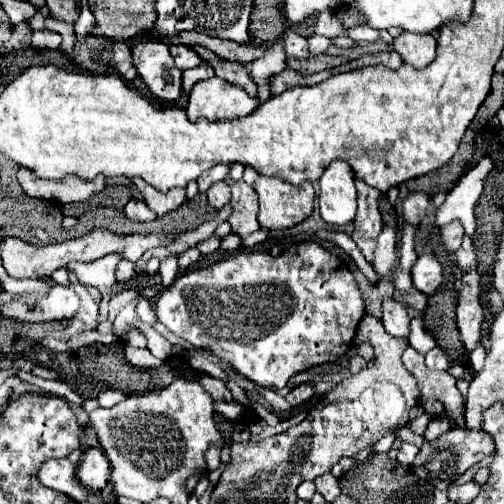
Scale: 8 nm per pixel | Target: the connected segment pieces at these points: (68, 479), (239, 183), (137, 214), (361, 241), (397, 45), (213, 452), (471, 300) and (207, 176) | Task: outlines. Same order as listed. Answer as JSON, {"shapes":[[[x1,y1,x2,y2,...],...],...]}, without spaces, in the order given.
{"shapes":[[[51,458,39,466,35,476,43,486,63,492,77,502,83,502,89,496,89,490,79,484,75,472,77,472,75,462,69,462,67,458]],[[231,176,225,178,225,182,229,184,233,198,231,198,231,216,229,216,229,224,233,228,235,234,239,236,247,236,255,230,259,230,259,206,257,206,257,194,255,190,245,182,245,180,231,180]],[[129,200,129,204,125,206,125,216,127,218,131,218,131,220,141,220,141,222,145,222,145,220,155,220,157,216,155,216,155,212,151,212,149,208,147,208,147,204,145,202,139,202,139,200]],[[355,180,357,186,357,216,355,216,355,230,353,230,353,240,357,244,357,248,365,254,367,262,371,262,373,256,373,248,375,248,375,240,383,228,383,220,377,208,377,200,379,194,377,188,365,184,363,180]],[[401,32,393,40,393,50,403,56,403,62,413,64,415,68,423,68,435,58,435,46,437,40,433,34]],[[211,446,207,452,205,452,205,462,207,462,207,470,213,472,219,468,221,464,221,448,219,446]],[[477,270,463,272,463,286,457,300,457,328,465,350,471,352,477,342,483,338,483,320,485,312,481,306,481,276]],[[219,164,219,166,215,166,215,168,211,168,211,170,207,170,205,174,203,174,203,184,215,184,215,182,219,182,219,180,223,180,225,176,227,176,227,172,229,172,229,168,227,166,223,166,223,164]]]}

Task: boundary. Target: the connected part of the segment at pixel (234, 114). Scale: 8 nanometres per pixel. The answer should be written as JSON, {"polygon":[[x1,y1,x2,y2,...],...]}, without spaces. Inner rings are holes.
{"polygon":[[213,76,193,86,187,104,187,118,191,122,197,118,233,120,251,114,257,104,259,100,251,98,243,88,235,88,227,80]]}

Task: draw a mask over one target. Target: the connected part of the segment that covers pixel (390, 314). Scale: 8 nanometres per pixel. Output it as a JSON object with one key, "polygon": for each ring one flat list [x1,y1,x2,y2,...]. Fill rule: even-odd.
{"polygon":[[395,300,383,302,383,318,381,318,385,330,395,338,407,338,409,336,409,314,407,308]]}

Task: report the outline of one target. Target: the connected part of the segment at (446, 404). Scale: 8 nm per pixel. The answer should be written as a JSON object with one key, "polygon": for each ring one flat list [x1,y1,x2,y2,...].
{"polygon":[[407,346,403,352,405,368,415,376,421,390,419,404,429,418,445,418,455,428,465,427,465,403,457,389,456,379,449,372,431,372,423,364,423,356]]}

